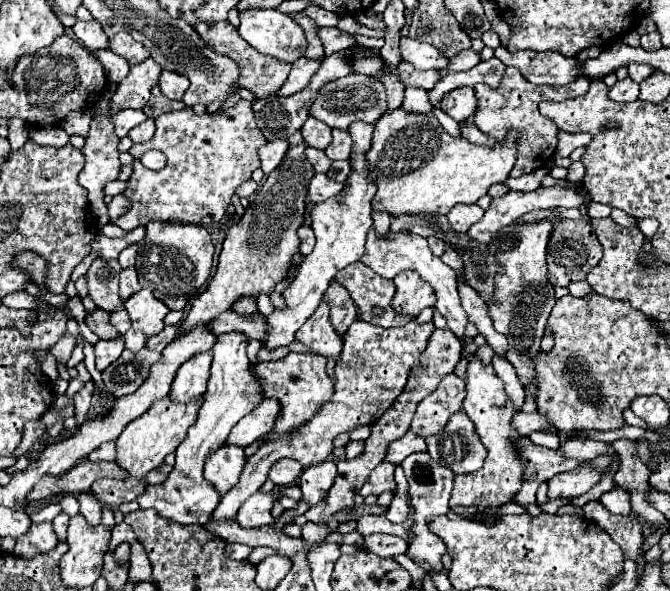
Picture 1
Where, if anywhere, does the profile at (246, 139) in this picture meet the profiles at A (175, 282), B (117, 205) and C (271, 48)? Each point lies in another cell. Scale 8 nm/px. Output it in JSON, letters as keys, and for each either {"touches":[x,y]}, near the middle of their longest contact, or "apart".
{"A":{"touches":[175,221]},"B":{"touches":[127,209]},"C":"apart"}

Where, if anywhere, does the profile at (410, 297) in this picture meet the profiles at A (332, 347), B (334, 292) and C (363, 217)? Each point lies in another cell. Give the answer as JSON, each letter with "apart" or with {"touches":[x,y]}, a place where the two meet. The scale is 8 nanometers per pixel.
{"A":"apart","B":"apart","C":"apart"}

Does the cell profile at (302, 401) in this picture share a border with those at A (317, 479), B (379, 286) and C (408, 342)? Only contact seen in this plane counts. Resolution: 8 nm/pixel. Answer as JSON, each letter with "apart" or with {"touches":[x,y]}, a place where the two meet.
{"A":"apart","B":"apart","C":{"touches":[299,427]}}

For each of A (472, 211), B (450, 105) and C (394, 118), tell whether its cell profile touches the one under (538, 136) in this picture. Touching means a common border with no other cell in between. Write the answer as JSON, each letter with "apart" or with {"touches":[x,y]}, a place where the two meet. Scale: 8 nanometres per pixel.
{"A":"apart","B":{"touches":[476,101]},"C":{"touches":[515,148]}}

